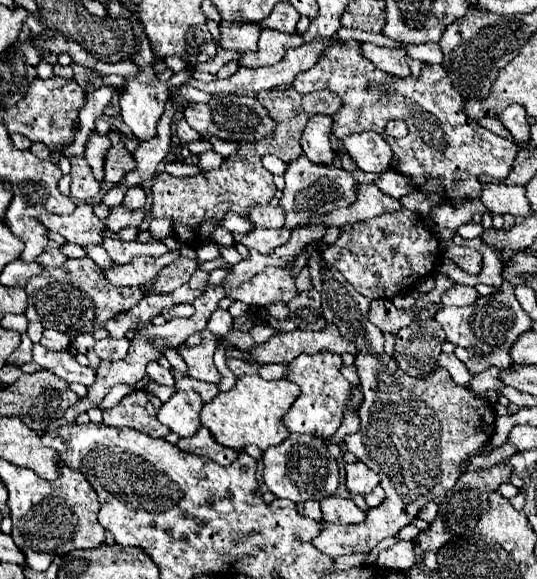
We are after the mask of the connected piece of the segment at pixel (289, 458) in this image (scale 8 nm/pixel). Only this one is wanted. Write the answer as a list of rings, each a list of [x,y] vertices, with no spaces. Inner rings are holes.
[[[290,434],[280,446],[268,448],[264,452],[264,482],[270,488],[270,492],[276,498],[288,498],[292,502],[306,502],[306,500],[322,500],[326,496],[332,496],[340,482],[340,470],[338,462],[328,454],[326,442],[314,434]]]

